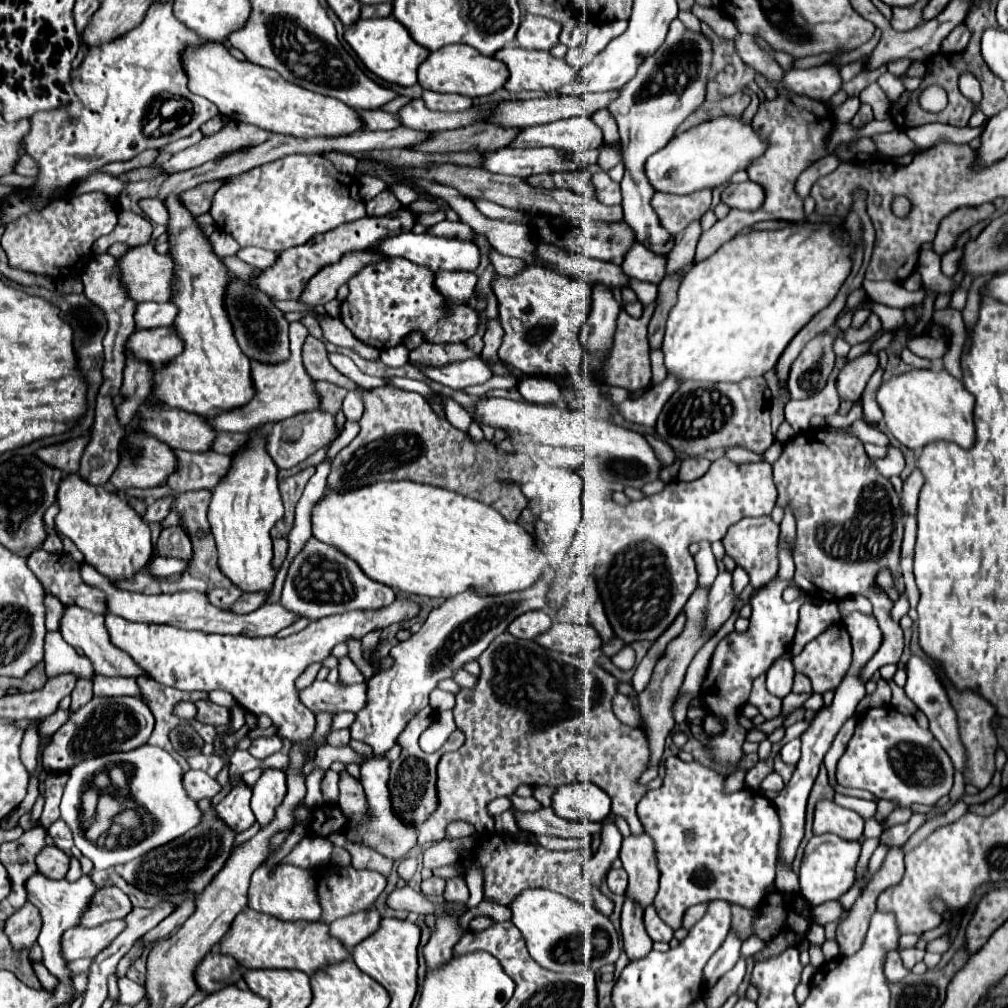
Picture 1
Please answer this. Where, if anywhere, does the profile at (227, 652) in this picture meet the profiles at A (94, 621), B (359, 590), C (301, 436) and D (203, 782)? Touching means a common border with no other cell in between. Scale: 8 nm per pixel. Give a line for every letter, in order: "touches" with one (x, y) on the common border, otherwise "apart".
A: touches (122, 649)
B: touches (355, 610)
C: apart
D: apart

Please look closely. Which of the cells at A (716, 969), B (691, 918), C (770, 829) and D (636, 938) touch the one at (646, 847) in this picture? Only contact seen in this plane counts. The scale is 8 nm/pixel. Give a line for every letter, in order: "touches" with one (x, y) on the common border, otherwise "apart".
A: apart
B: apart
C: touches (656, 862)
D: touches (635, 900)

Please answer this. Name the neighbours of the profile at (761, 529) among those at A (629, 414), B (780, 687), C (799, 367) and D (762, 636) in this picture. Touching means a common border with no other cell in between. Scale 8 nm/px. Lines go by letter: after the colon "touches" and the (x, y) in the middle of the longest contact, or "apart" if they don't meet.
A: apart
B: apart
C: apart
D: touches (766, 583)

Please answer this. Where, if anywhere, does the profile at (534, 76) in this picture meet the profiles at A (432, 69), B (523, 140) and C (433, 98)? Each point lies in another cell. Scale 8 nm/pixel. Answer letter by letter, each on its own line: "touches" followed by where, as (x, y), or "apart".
A: touches (506, 66)
B: apart
C: apart

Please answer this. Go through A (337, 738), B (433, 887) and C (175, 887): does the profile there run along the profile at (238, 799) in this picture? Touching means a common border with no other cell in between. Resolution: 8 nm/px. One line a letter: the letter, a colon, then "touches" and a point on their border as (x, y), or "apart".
A: apart
B: apart
C: touches (224, 821)

